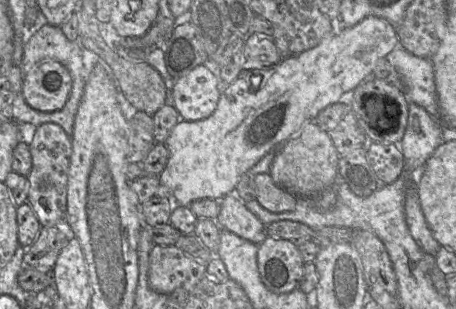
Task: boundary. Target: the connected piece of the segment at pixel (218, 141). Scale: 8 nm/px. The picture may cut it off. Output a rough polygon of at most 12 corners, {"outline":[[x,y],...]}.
{"outline":[[368,16],[180,119],[160,184],[220,201],[398,46]]}

